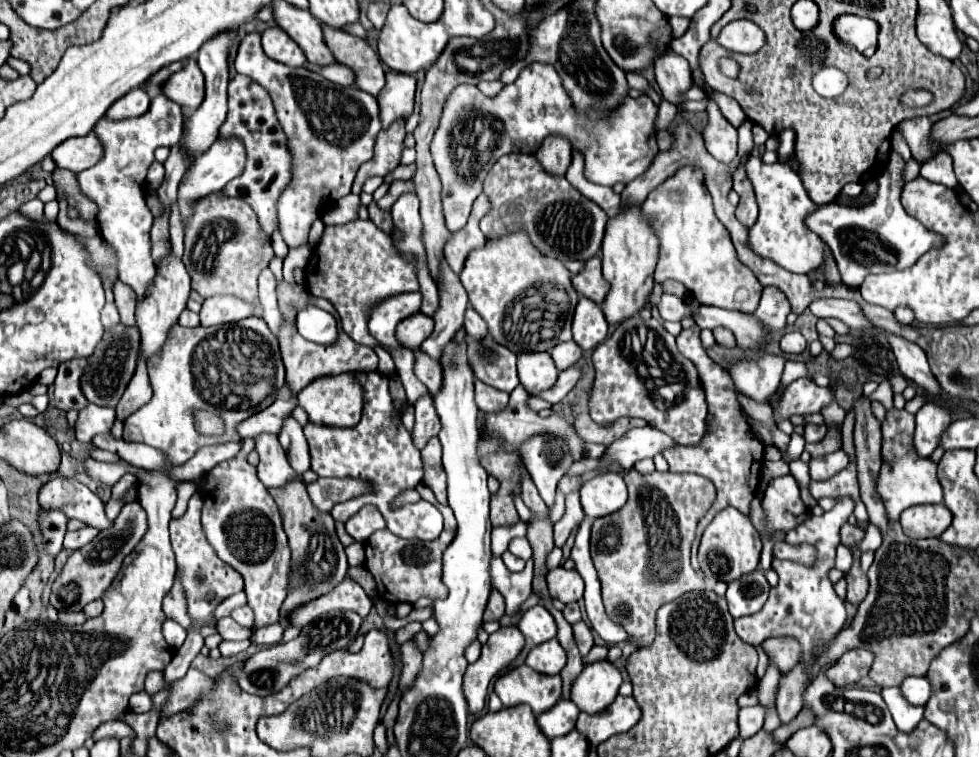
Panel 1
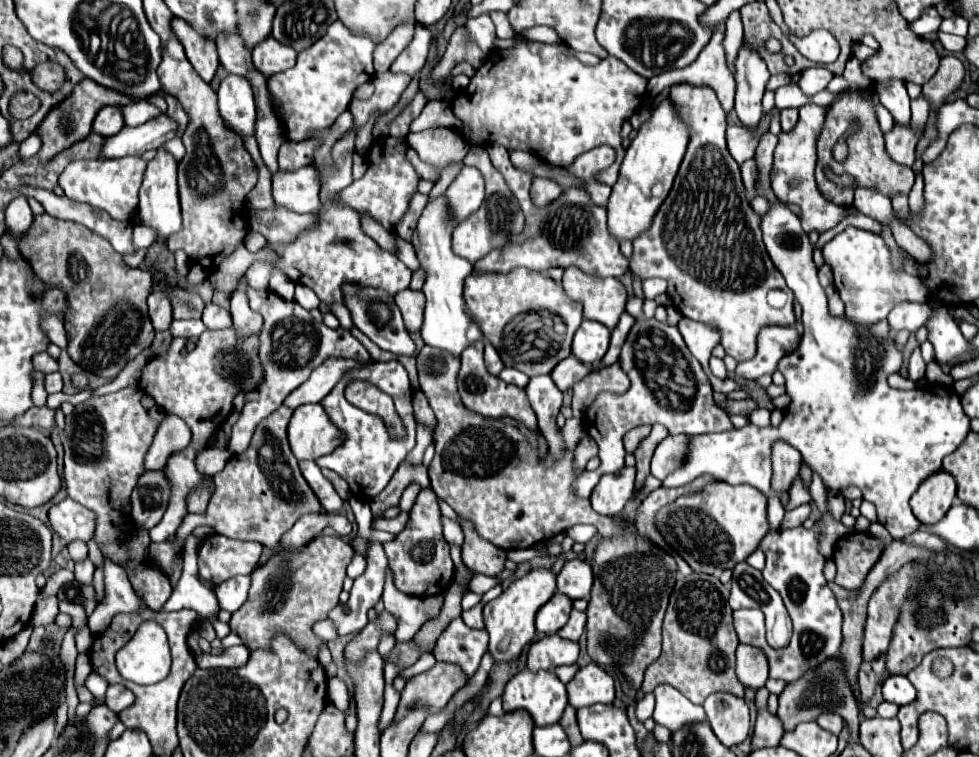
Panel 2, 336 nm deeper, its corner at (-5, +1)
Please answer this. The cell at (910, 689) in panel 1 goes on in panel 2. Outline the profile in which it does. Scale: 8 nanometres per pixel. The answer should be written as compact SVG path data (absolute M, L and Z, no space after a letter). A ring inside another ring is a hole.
M900 674L888 676L888 680L882 684L882 694L884 694L884 700L894 702L898 706L904 706L916 700L916 688L906 676L900 676Z

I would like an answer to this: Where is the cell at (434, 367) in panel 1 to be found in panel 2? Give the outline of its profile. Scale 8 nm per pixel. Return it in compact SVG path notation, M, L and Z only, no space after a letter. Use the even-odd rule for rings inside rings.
M346 286L346 308L352 314L354 326L358 326L382 350L388 350L392 354L416 356L416 344L410 338L406 326L402 322L400 310L394 304L394 296L386 294L384 290L362 290L362 294L358 294L358 286Z

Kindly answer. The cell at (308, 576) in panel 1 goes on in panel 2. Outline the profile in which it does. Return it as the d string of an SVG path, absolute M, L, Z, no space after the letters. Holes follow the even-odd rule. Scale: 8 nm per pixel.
M280 406L266 422L260 422L254 432L252 444L246 452L230 458L226 468L214 476L216 492L210 498L208 510L204 516L190 514L186 522L178 528L176 538L186 538L196 526L212 526L218 534L238 538L238 540L254 540L262 546L274 548L278 538L294 526L294 522L304 514L320 514L324 512L318 496L304 480L298 460L288 446L286 428L292 418L292 410Z

